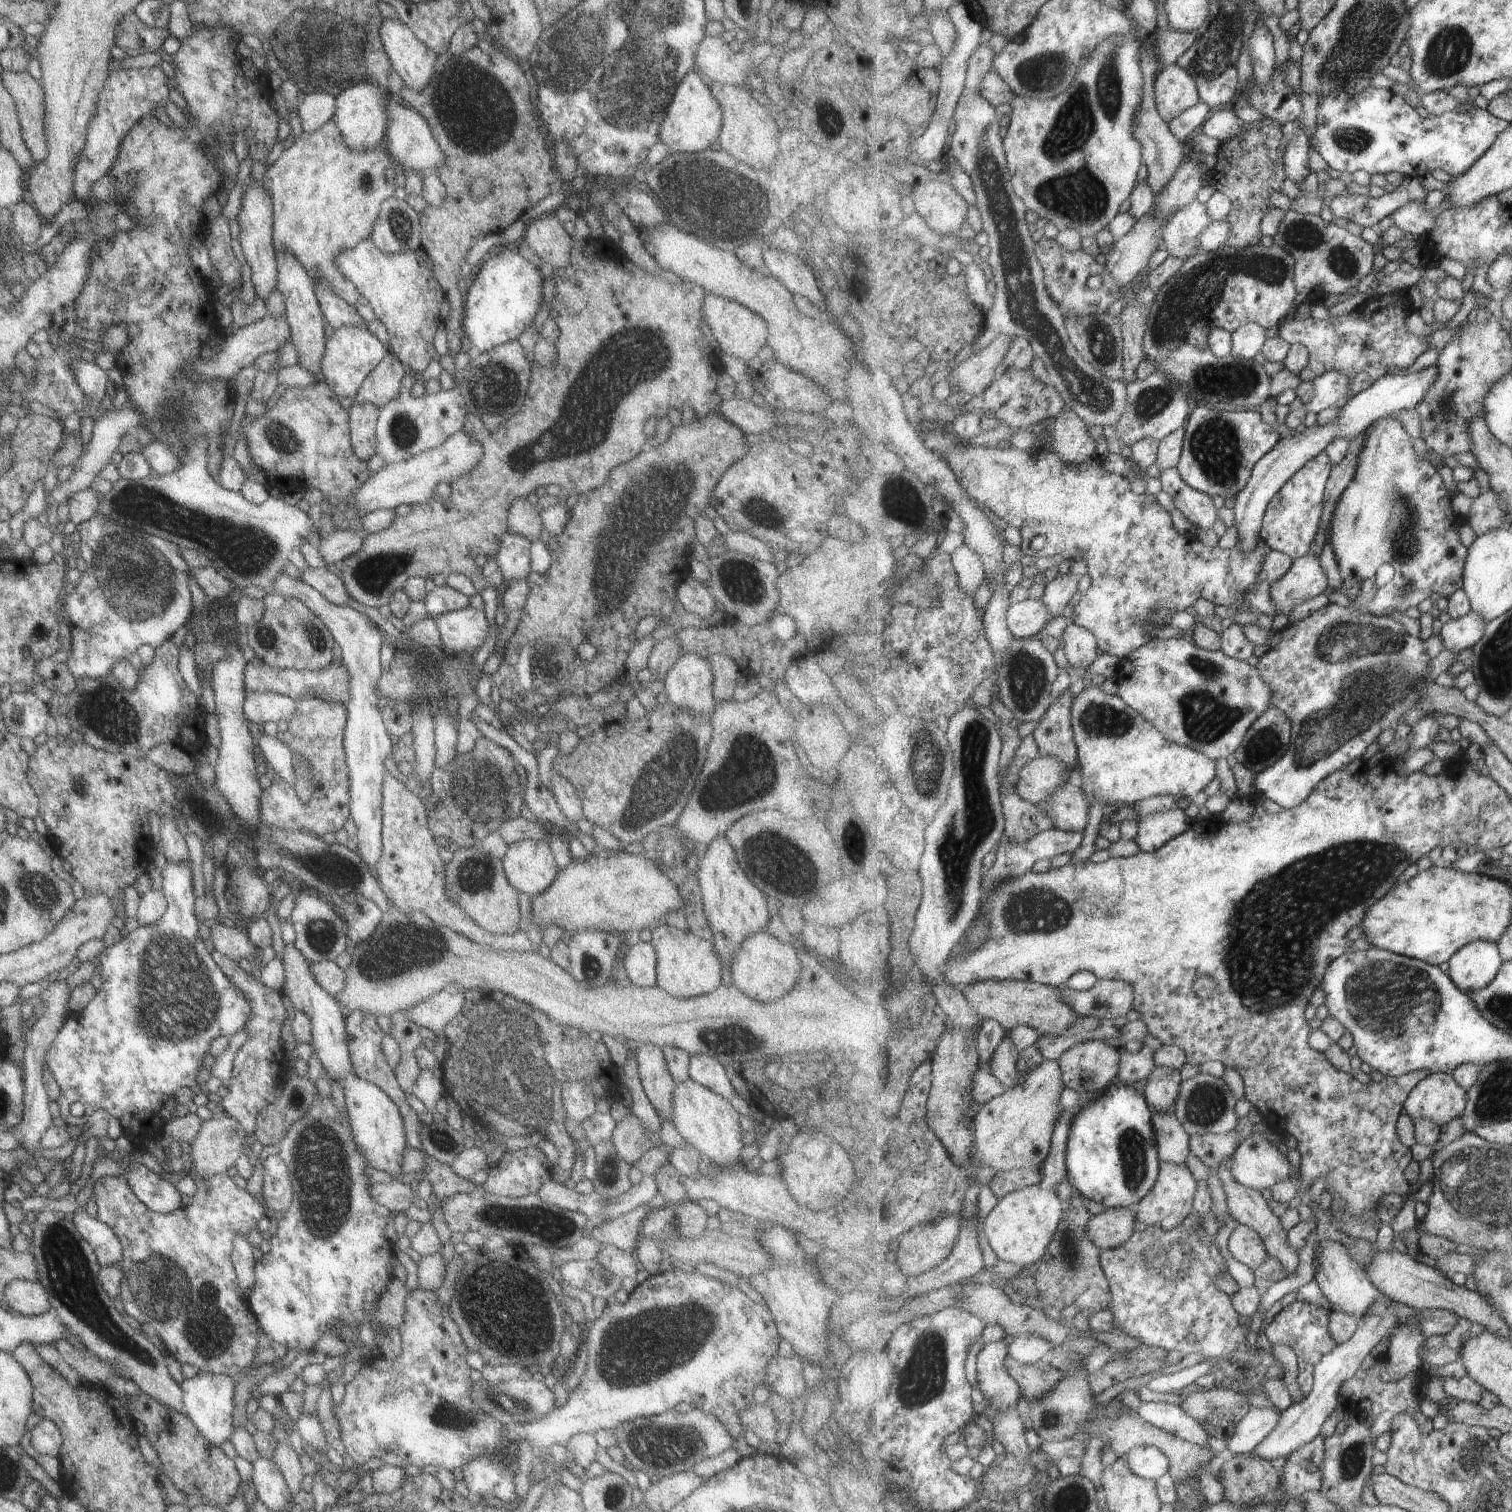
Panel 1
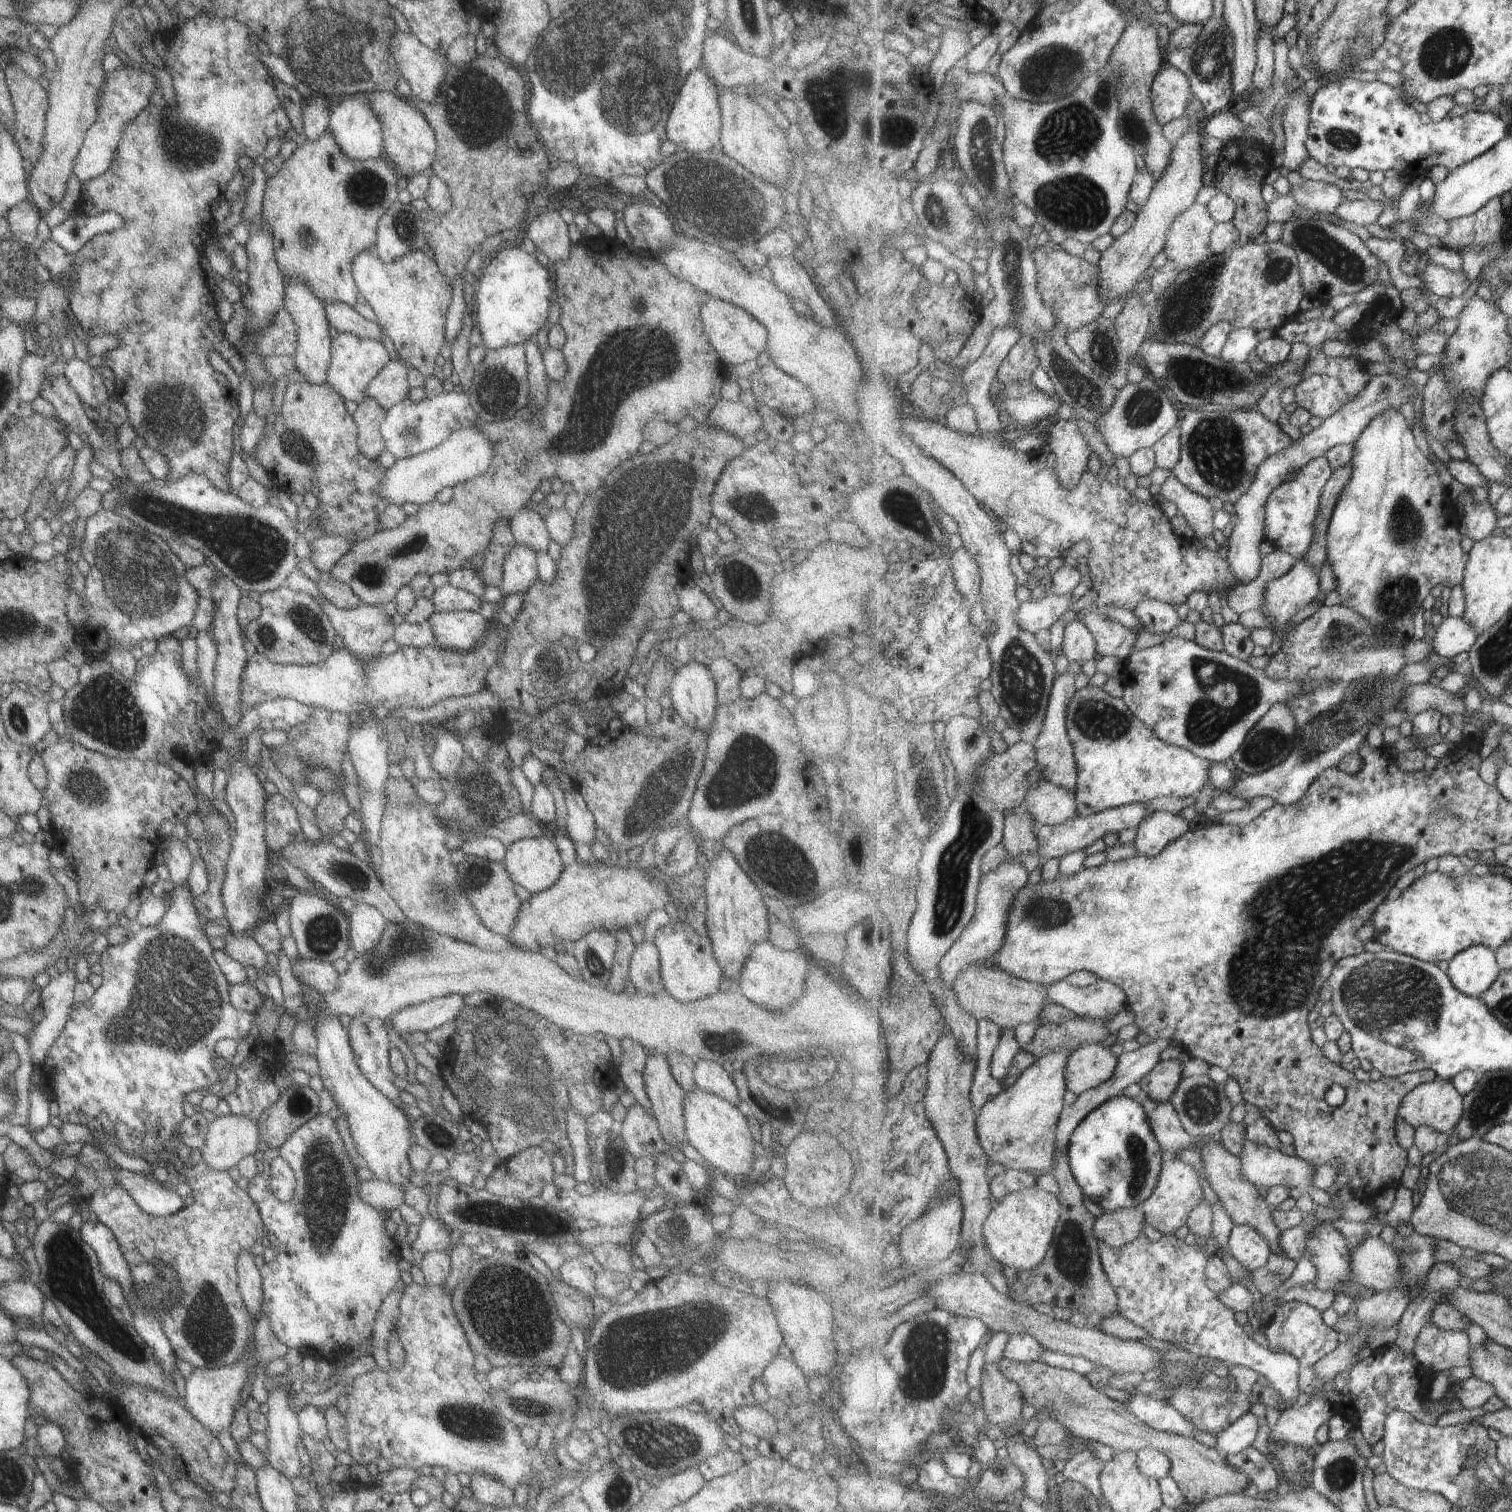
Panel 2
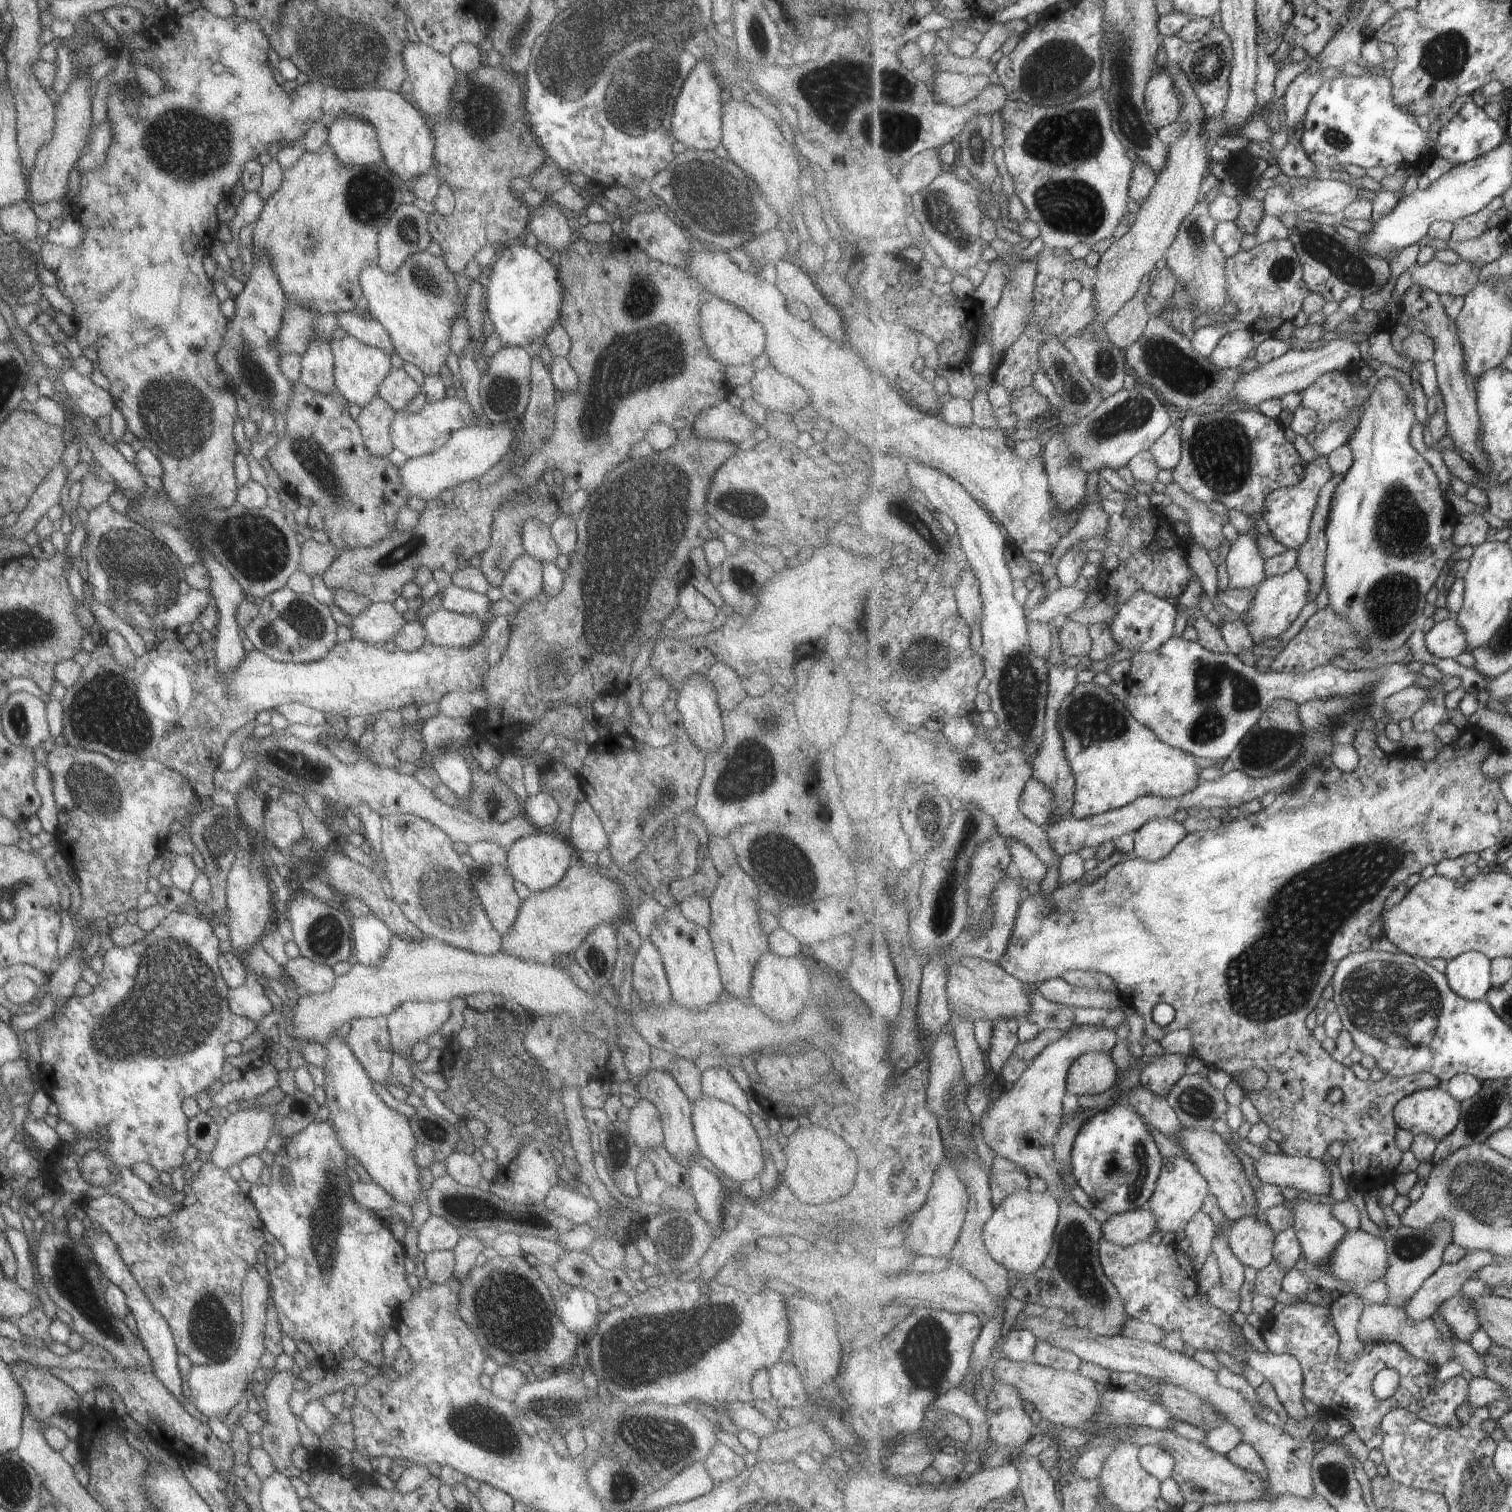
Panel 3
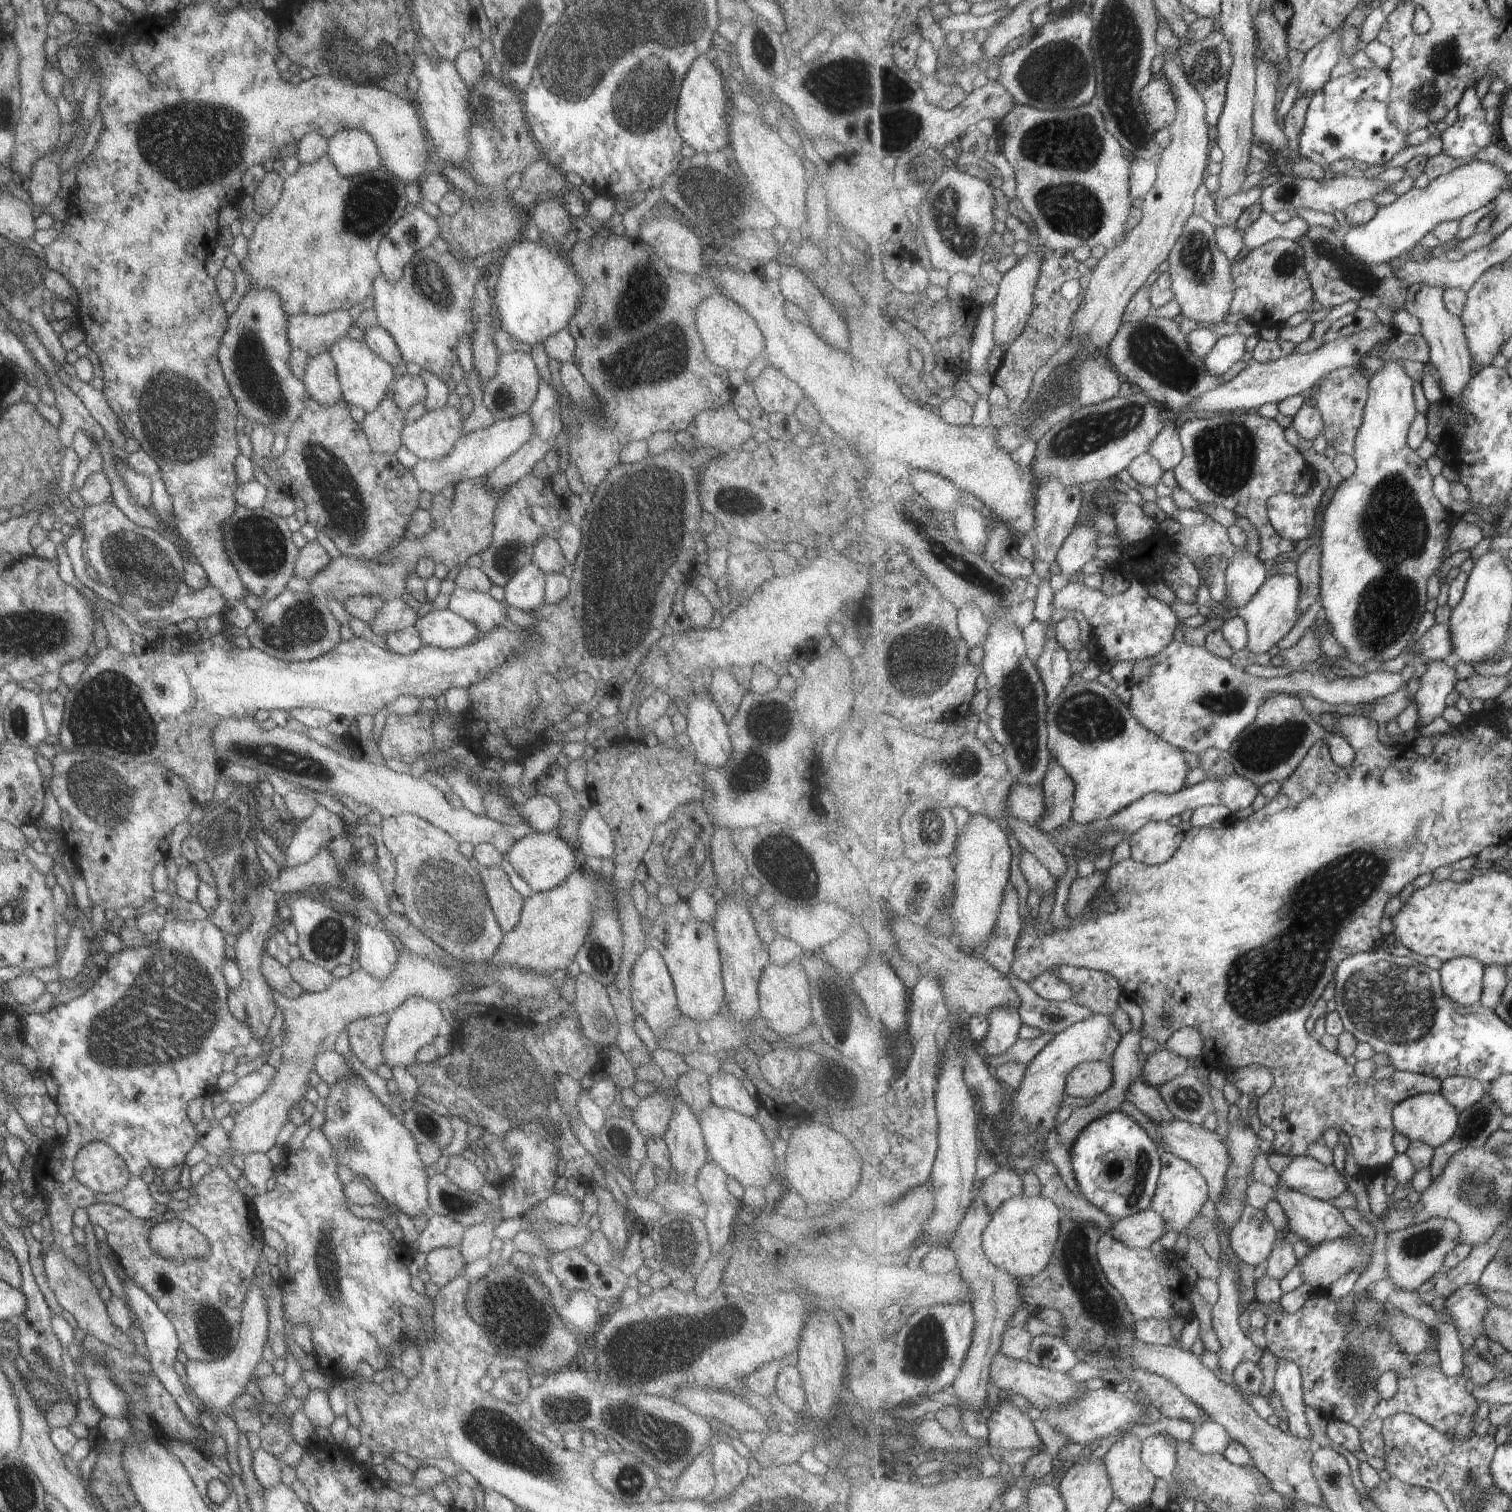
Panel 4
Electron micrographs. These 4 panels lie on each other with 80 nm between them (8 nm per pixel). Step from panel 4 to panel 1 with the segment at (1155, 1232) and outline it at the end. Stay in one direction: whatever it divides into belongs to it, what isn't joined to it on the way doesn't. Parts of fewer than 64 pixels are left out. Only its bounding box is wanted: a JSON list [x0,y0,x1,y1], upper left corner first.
[1088,1207,1138,1249]

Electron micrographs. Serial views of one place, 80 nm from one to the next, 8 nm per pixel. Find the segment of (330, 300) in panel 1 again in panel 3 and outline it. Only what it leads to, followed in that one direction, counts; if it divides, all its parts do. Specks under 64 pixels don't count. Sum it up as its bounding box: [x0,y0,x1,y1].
[333,311,393,356]

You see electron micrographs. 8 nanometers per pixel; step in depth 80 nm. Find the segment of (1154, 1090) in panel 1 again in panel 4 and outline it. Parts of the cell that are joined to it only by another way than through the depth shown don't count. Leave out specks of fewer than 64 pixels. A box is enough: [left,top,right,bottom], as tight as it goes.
[1141,1045,1191,1088]

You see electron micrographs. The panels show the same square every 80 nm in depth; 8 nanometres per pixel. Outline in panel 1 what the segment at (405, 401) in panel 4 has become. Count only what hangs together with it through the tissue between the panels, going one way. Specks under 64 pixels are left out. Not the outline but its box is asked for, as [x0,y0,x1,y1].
[352,352,406,406]

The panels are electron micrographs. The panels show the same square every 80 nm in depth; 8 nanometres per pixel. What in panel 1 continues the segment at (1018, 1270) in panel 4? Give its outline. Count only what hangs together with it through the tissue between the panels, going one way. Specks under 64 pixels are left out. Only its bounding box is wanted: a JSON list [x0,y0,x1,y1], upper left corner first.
[983,1045,1156,1267]

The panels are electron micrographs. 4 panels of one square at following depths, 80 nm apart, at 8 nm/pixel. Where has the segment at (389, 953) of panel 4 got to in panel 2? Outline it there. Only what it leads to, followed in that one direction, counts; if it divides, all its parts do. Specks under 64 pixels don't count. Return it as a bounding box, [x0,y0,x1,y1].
[344,903,387,957]

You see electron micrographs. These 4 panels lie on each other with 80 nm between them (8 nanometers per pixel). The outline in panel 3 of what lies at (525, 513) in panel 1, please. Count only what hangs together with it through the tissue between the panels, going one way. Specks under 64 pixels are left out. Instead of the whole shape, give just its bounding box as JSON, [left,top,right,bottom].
[520,518,558,564]

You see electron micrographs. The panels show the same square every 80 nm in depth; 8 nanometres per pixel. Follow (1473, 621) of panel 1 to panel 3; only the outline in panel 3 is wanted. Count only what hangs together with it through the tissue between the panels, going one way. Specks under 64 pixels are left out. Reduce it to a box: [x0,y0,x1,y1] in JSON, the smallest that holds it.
[1425,616,1470,659]

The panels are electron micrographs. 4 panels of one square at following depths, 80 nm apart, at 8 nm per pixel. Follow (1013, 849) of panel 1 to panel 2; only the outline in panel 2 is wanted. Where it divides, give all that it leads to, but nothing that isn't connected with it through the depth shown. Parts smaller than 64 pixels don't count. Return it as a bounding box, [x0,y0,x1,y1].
[939,802,1153,985]

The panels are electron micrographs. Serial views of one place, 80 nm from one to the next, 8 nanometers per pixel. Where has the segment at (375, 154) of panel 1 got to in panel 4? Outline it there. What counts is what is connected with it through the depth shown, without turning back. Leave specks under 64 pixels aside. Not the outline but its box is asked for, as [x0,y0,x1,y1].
[238,155,408,316]

